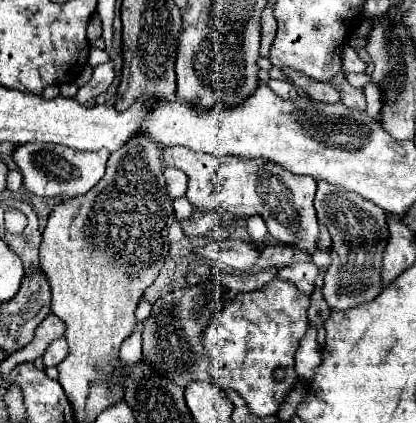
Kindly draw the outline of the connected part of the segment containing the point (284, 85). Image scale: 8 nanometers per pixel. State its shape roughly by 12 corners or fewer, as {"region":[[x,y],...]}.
{"region":[[270,80],[270,86],[282,98],[298,96],[288,80]]}

